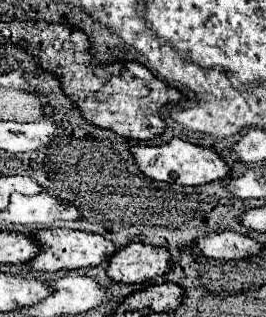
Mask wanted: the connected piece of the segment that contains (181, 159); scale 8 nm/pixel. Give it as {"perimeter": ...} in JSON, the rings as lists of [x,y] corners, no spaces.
{"perimeter":[[[177,137],[163,143],[163,145],[157,145],[157,147],[153,147],[153,145],[135,145],[131,149],[131,153],[135,155],[137,165],[141,167],[141,171],[145,175],[149,175],[151,179],[157,179],[157,181],[165,181],[165,183],[205,185],[205,183],[211,183],[211,181],[223,181],[231,173],[231,169],[217,155],[215,149],[199,147],[199,145],[193,145],[193,143],[177,139]]]}

